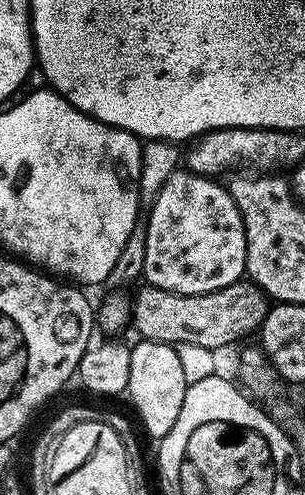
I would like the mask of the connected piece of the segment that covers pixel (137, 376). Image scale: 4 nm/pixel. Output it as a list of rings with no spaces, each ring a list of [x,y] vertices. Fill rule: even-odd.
[[[137,341],[137,346],[131,347],[130,356],[130,380],[126,391],[127,397],[132,397],[136,410],[140,413],[140,422],[144,430],[153,440],[159,440],[174,428],[174,420],[178,420],[178,412],[182,412],[182,400],[188,391],[188,383],[182,374],[181,361],[178,360],[176,347],[167,342],[145,342]]]

